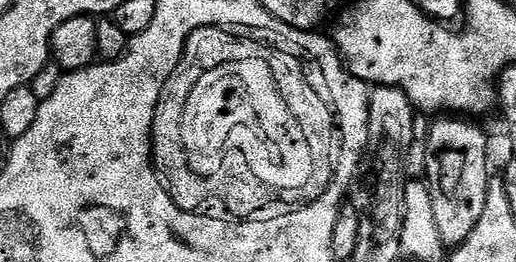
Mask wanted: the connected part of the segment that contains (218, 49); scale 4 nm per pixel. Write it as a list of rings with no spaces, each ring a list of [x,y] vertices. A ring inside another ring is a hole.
[[[225,28],[193,30],[183,47],[181,62],[177,62],[177,70],[173,70],[173,74],[165,78],[165,86],[161,86],[161,98],[157,98],[157,110],[153,110],[150,167],[158,170],[158,177],[166,182],[165,187],[170,196],[192,187],[187,174],[187,154],[184,151],[182,134],[185,104],[189,100],[189,94],[193,92],[193,86],[197,86],[197,82],[201,82],[201,78],[209,74],[209,70],[217,70],[217,66],[225,66],[229,62],[244,60],[253,55],[250,42],[239,36],[242,35]]]

